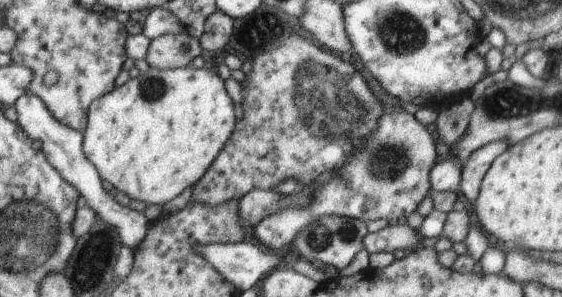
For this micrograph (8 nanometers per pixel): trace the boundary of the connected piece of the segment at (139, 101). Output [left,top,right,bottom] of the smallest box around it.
[82,67,237,205]

